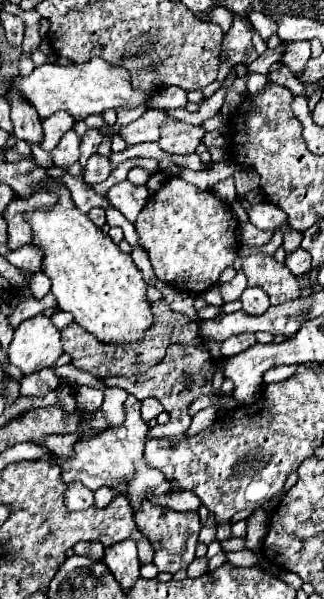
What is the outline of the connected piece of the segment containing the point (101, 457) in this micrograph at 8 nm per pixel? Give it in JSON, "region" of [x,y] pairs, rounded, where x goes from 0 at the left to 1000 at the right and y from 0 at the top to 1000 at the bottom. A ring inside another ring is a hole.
{"region":[[[395,658],[395,668],[383,671],[383,688],[389,688],[389,701],[377,711],[321,718],[302,728],[278,731],[272,738],[259,738],[259,735],[235,738],[228,761],[210,768],[173,765],[173,771],[191,781],[191,801],[198,805],[241,801],[259,811],[272,811],[278,818],[333,811],[358,825],[395,828],[395,838],[414,851],[426,851],[438,845],[438,838],[457,835],[469,841],[488,841],[488,845],[506,845],[506,848],[525,848],[543,855],[611,855],[623,838],[617,838],[617,831],[605,831],[605,825],[593,825],[586,818],[537,818],[531,805],[519,805],[519,798],[506,798],[506,791],[494,791],[494,785],[451,778],[444,735],[451,735],[457,708],[432,694],[432,668],[407,664],[407,658]]]}

